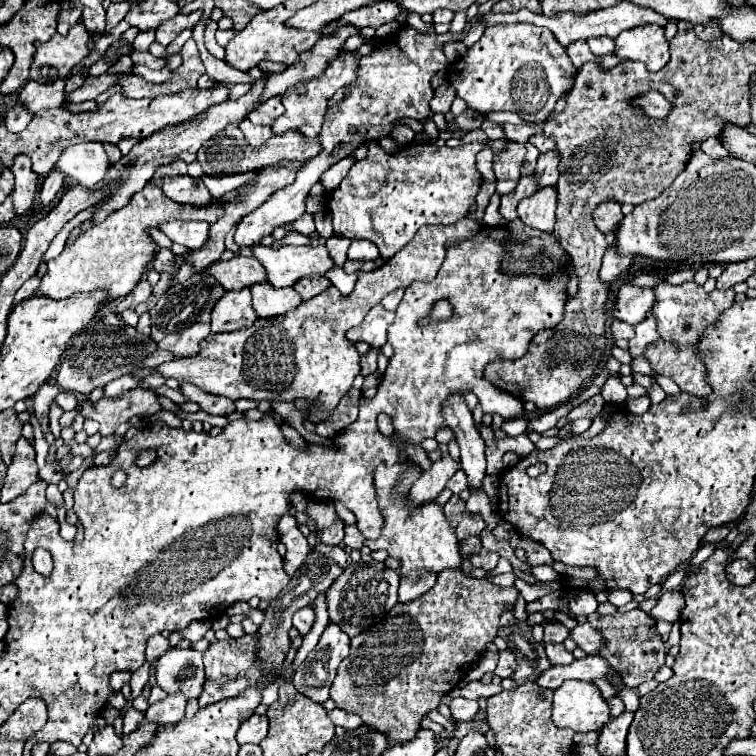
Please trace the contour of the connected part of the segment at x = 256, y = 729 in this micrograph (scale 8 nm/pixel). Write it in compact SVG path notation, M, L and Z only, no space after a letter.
M253 714L251 718L247 718L239 732L237 732L237 742L239 744L259 744L265 736L267 736L267 730L269 730L269 720L267 716L259 716L259 714Z

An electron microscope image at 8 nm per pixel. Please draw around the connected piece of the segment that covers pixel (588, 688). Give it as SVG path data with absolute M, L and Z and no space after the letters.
M565 680L553 696L553 722L575 732L601 730L611 718L607 700L593 682Z

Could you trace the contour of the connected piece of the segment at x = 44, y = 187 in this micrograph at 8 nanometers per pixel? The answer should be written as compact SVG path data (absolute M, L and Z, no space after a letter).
M51 170L39 188L39 204L47 206L61 188L63 188L63 174L59 170Z

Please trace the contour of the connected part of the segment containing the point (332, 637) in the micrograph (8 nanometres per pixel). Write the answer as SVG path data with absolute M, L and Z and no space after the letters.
M333 622L321 634L319 644L309 652L307 660L297 668L293 686L315 702L329 698L329 686L335 680L335 672L349 656L349 636Z

